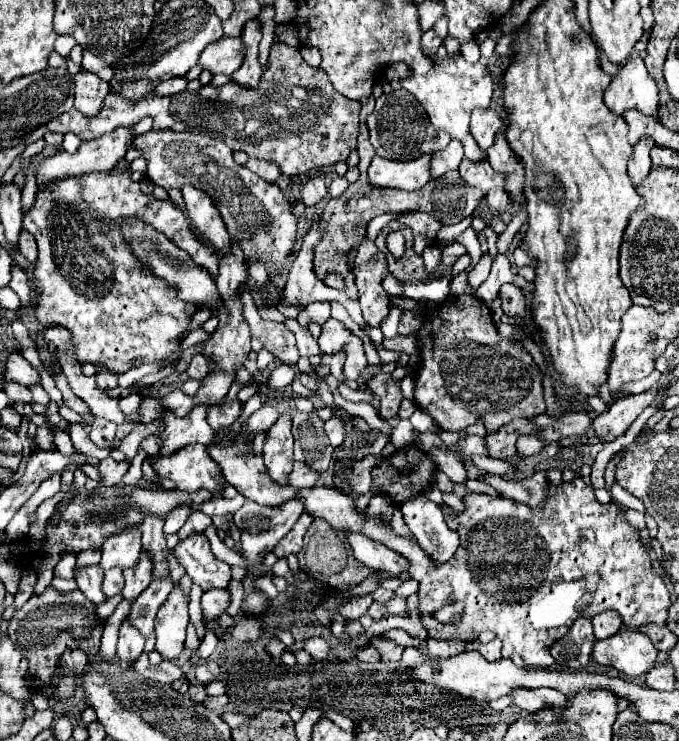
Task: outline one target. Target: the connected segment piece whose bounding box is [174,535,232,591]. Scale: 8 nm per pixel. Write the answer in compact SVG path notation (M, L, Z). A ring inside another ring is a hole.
M192 535L184 541L180 541L176 547L176 557L180 565L184 565L186 573L192 577L194 583L198 583L204 591L212 587L228 587L232 575L230 565L216 559L210 551L210 541L206 535Z

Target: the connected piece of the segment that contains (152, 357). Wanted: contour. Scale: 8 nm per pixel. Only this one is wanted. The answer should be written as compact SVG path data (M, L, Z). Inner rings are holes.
M90 173L90 175L76 175L64 177L54 187L36 193L34 205L24 213L22 227L34 235L38 243L38 261L34 263L34 279L32 287L36 293L36 307L34 315L44 329L50 327L64 327L72 335L72 345L78 363L92 363L104 365L114 373L126 373L132 367L140 367L144 363L160 361L162 367L178 363L182 357L180 341L188 331L192 315L200 309L200 305L182 301L176 295L176 289L140 263L140 259L130 251L128 241L120 231L122 219L138 219L150 223L158 233L164 233L176 247L186 251L192 261L206 269L212 277L218 275L218 261L220 257L212 247L208 247L196 233L190 229L190 223L180 207L172 201L158 201L152 195L144 195L140 185L130 179L130 173ZM98 219L106 219L112 225L106 233L100 231Z

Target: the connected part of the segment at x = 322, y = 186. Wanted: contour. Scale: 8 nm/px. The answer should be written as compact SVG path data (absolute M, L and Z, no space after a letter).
M314 177L307 181L301 191L301 201L304 205L312 207L322 201L327 195L328 187L321 177Z

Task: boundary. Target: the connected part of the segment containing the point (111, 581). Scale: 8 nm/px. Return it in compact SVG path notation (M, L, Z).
M120 567L104 571L104 581L102 581L102 593L104 593L104 597L114 597L122 589L124 589L124 577L122 577Z

